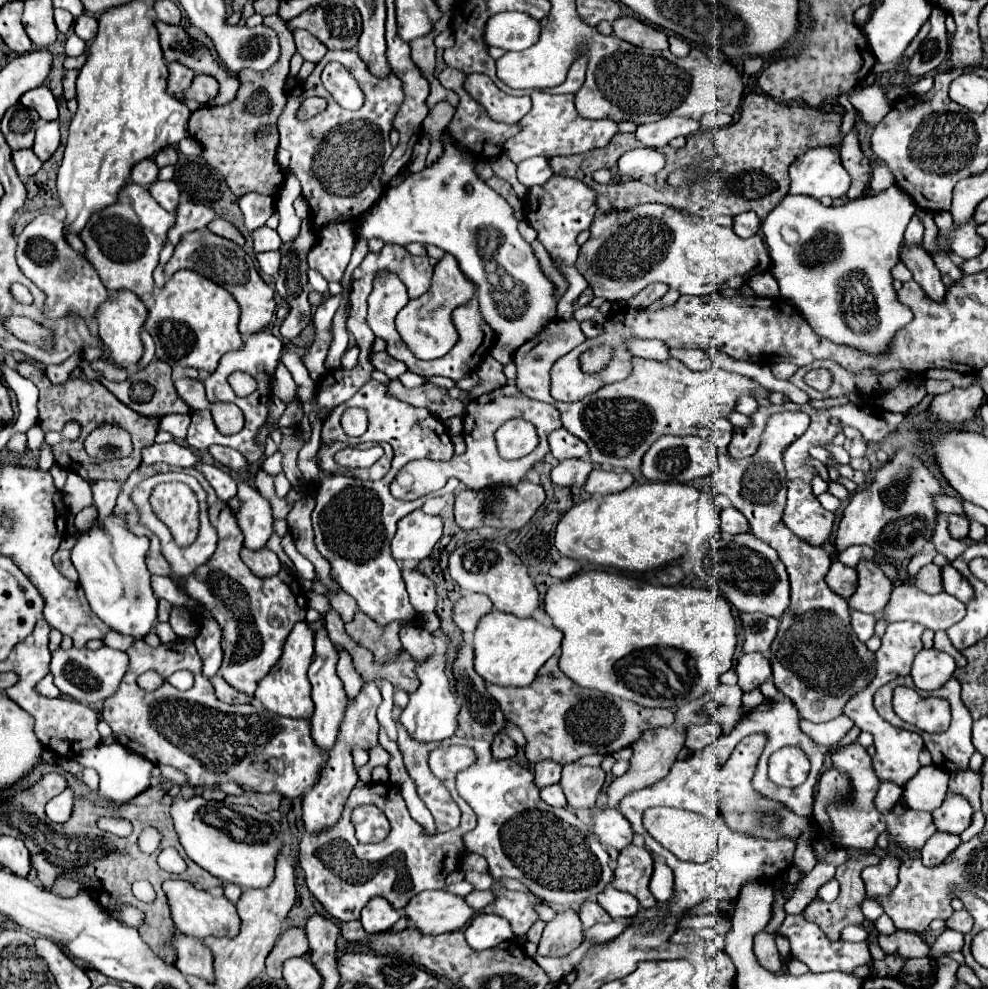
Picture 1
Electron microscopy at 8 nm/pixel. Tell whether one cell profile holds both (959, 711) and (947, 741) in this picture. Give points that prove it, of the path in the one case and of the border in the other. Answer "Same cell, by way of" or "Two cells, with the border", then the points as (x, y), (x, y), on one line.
Same cell, by way of (960, 727)

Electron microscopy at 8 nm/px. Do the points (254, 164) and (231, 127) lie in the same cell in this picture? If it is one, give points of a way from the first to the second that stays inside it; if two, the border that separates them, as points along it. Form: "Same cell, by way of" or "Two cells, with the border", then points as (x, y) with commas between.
Same cell, by way of (246, 141)

